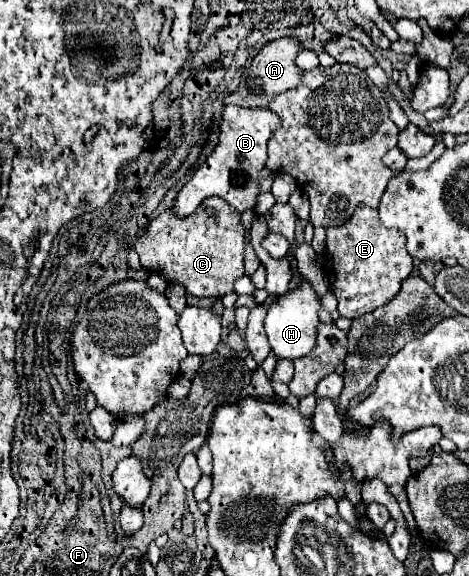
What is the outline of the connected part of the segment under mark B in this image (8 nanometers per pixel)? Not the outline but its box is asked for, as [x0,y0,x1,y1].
[173,105,279,217]

